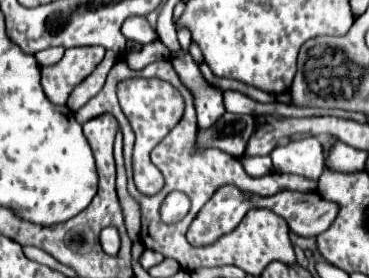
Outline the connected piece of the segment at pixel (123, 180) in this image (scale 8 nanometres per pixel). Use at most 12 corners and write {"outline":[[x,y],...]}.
{"outline":[[118,129],[114,147],[118,169],[118,198],[132,241],[139,239],[140,205],[128,193],[123,135]]}

